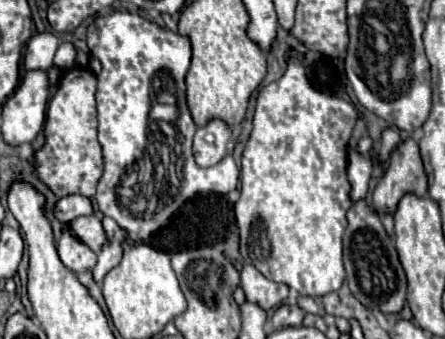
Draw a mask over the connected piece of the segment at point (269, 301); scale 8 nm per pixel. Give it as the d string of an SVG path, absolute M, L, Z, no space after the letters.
M244 265L240 287L244 289L246 301L256 303L264 311L272 311L274 307L280 307L288 297L286 285L266 281L266 277L262 277L262 273L258 273L258 269L254 269L252 265Z

